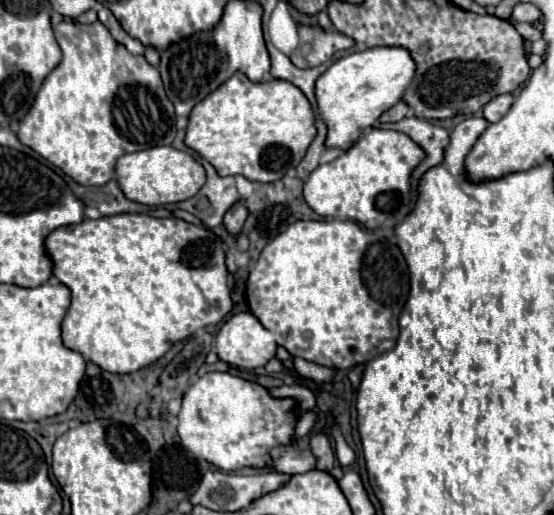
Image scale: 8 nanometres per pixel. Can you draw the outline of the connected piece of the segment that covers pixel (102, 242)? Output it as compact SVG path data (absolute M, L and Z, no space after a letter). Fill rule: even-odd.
M114 214L114 216L102 216L98 220L84 220L80 224L72 224L72 226L64 226L54 230L48 238L46 238L46 250L54 262L54 276L66 284L72 292L72 304L68 308L68 314L62 322L62 340L68 348L80 352L84 358L88 358L90 362L98 364L100 368L114 372L114 374L130 374L136 372L144 366L154 364L160 356L164 356L174 342L186 340L188 336L192 336L196 330L204 328L204 326L212 326L222 322L230 310L232 310L232 300L230 300L230 272L226 268L226 250L224 250L224 242L206 226L202 224L188 224L180 218L152 218L148 214Z

